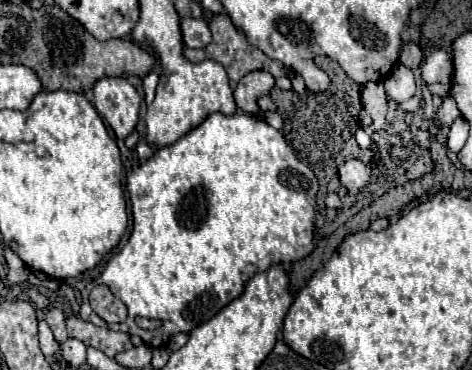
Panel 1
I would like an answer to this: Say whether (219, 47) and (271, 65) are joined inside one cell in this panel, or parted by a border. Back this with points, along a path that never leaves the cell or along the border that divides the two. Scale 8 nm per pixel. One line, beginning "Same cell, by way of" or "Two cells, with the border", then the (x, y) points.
Same cell, by way of (223, 45), (234, 45)

